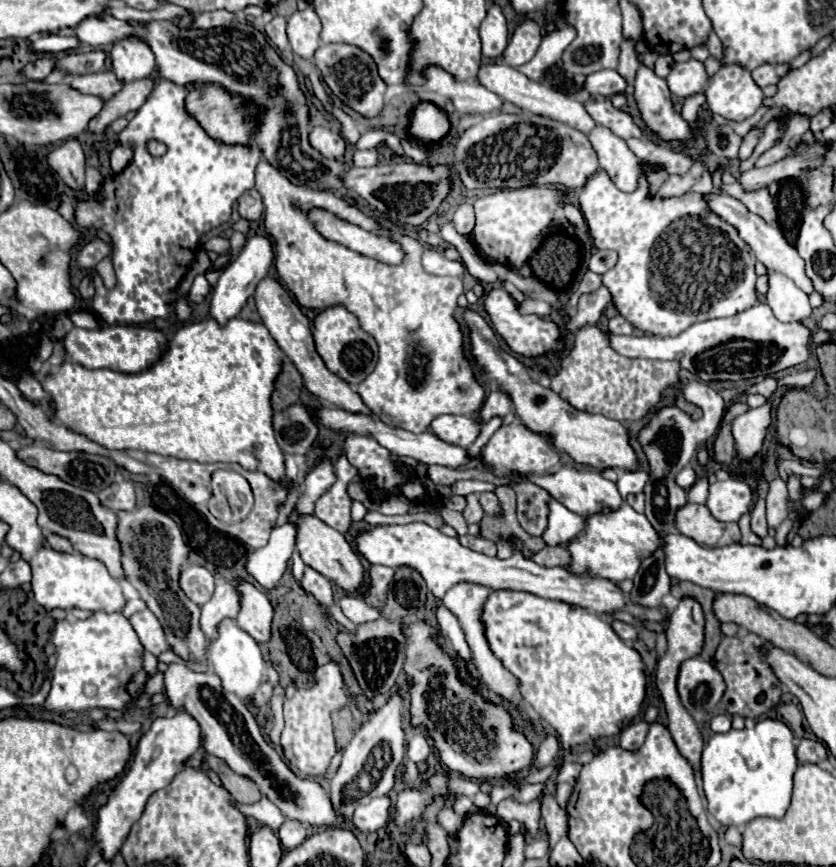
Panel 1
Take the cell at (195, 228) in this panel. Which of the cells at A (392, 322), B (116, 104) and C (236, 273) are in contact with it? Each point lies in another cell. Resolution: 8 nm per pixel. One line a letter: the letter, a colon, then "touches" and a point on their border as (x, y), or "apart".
A: touches (254, 173)
B: touches (147, 96)
C: apart

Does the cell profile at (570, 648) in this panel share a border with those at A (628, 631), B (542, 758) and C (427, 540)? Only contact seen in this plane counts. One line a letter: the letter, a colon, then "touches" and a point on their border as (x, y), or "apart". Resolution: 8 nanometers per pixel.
A: touches (617, 634)
B: touches (557, 738)
C: touches (549, 598)

